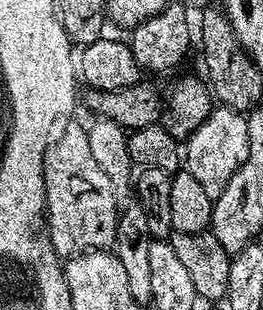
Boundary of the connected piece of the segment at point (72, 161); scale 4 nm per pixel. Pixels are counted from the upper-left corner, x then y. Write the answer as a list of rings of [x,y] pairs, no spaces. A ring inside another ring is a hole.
[[[75,119],[60,124],[57,132],[48,141],[43,174],[47,188],[45,229],[47,225],[47,233],[51,236],[48,237],[49,244],[54,247],[60,258],[73,257],[77,253],[87,252],[88,249],[107,249],[114,246],[121,205],[116,198],[113,183],[109,183],[109,175],[105,175],[105,171],[101,171],[101,163],[93,159],[86,128],[82,124],[79,126]]]

